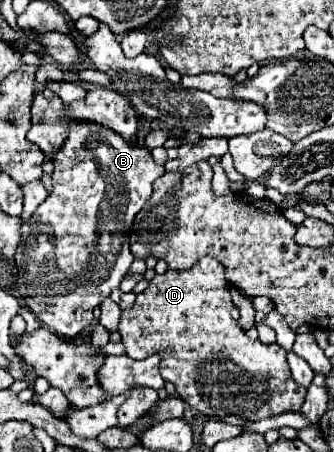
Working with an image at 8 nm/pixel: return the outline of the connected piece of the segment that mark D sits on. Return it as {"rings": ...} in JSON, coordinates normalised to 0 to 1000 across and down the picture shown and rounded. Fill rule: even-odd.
{"rings":[[[608,569],[566,600],[500,595],[488,608],[464,608],[440,639],[410,653],[404,675],[362,692],[356,737],[380,785],[398,794],[446,790],[446,777],[470,777],[482,790],[482,830],[530,856],[530,874],[608,918],[710,918],[734,931],[775,931],[823,923],[853,909],[895,909],[913,892],[919,856],[889,852],[859,808],[859,777],[835,759],[793,763],[775,750],[746,750],[710,710],[692,701],[686,626],[668,604],[668,586],[638,569]]]}

